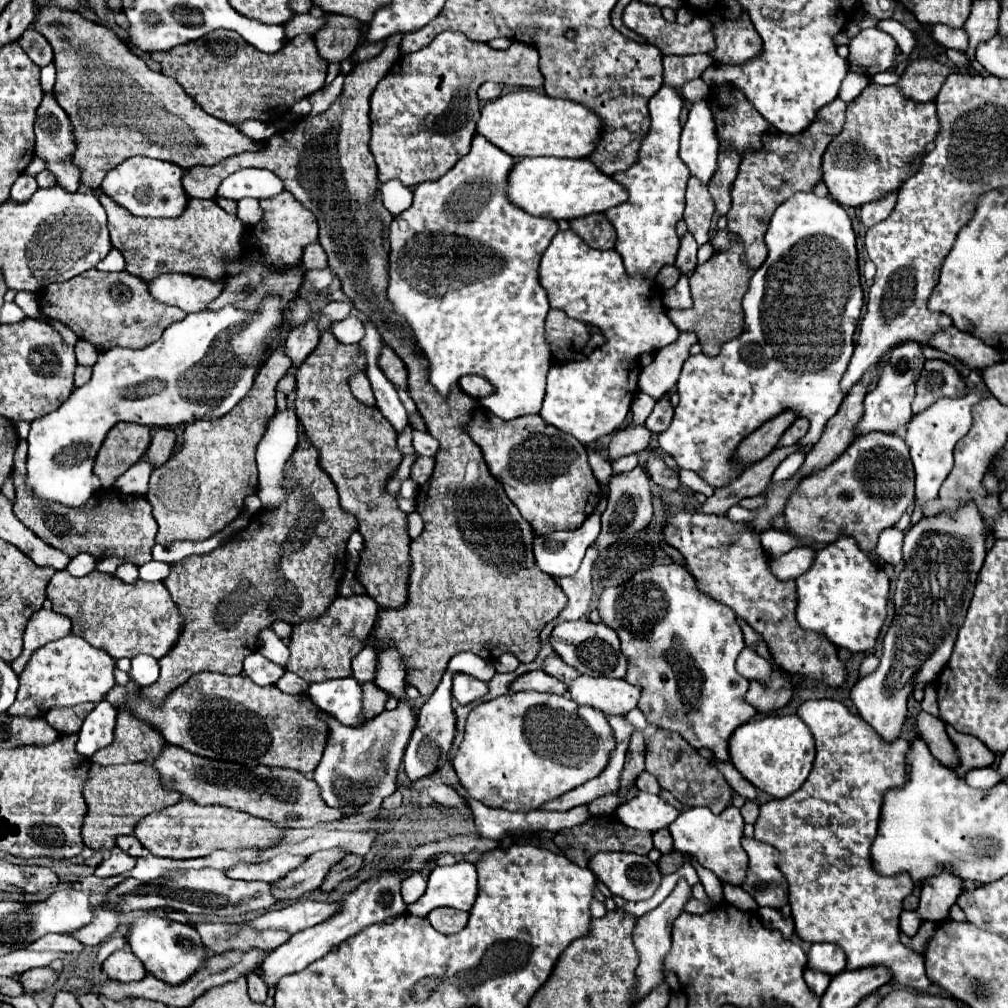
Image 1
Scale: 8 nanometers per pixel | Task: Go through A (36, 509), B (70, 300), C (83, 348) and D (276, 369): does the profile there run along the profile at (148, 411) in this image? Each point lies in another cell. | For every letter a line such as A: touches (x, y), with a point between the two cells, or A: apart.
A: touches (47, 500)
B: touches (147, 344)
C: touches (96, 360)
D: touches (244, 395)

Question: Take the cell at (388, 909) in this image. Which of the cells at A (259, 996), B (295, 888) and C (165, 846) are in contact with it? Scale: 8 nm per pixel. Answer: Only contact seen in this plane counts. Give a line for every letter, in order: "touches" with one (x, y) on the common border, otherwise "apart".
A: touches (263, 982)
B: apart
C: apart

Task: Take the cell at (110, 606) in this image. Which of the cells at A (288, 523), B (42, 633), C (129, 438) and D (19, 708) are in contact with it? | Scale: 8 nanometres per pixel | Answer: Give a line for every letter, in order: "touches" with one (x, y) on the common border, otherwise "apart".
A: touches (180, 616)
B: touches (64, 616)
C: apart
D: touches (94, 646)

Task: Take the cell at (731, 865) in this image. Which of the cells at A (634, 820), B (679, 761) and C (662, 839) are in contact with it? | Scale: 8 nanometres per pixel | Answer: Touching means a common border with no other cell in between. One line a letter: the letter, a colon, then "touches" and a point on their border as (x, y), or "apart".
A: touches (674, 819)
B: touches (708, 808)
C: touches (671, 837)

